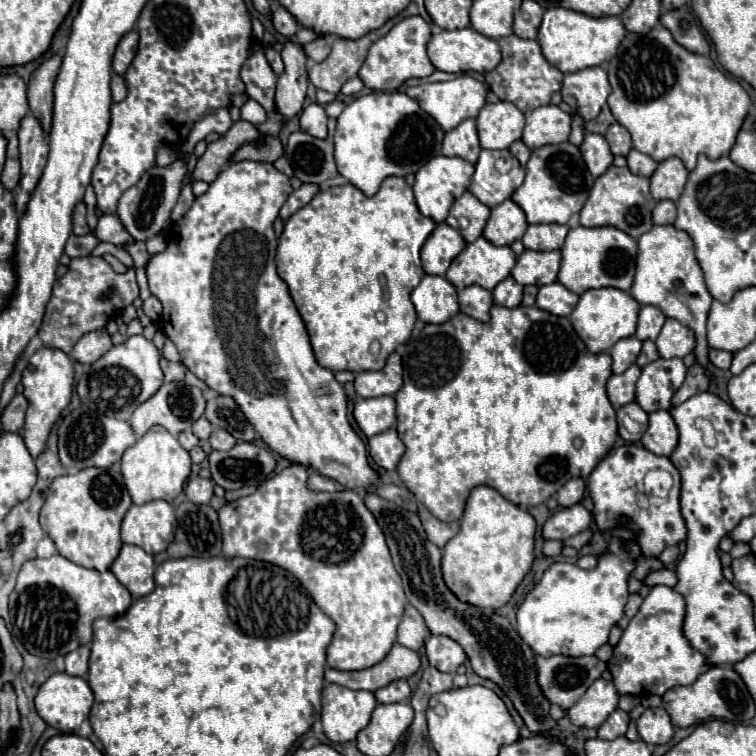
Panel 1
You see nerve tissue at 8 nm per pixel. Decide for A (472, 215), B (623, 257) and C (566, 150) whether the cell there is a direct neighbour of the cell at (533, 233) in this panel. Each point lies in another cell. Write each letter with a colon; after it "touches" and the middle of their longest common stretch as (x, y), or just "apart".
A: apart
B: touches (565, 237)
C: touches (550, 222)

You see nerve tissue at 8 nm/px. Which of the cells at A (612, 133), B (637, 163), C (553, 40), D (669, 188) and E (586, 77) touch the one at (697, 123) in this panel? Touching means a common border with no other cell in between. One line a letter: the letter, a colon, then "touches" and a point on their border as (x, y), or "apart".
A: touches (626, 130)
B: touches (646, 154)
C: touches (617, 50)
D: touches (678, 158)
E: touches (609, 83)

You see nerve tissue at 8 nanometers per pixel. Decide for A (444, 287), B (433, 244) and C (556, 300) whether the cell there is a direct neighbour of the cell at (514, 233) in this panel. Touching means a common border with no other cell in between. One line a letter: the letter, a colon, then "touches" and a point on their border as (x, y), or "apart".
A: apart
B: apart
C: apart

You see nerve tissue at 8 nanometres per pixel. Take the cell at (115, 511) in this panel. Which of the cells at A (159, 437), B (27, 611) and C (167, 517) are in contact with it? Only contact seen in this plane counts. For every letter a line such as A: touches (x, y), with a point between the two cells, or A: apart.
A: touches (124, 483)
B: touches (80, 564)
C: touches (120, 525)

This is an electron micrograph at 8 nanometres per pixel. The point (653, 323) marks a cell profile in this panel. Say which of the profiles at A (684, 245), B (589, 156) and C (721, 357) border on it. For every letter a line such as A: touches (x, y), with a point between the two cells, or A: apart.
A: touches (657, 307)
B: apart
C: apart

